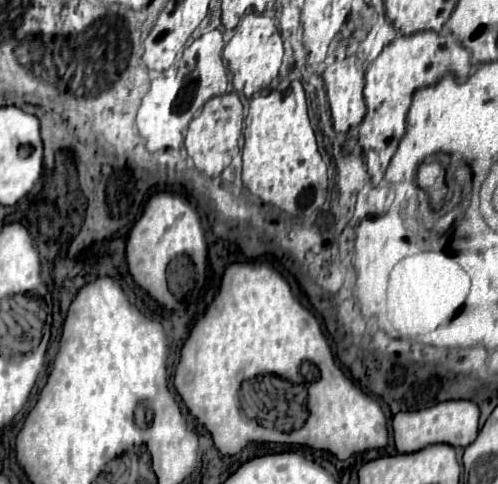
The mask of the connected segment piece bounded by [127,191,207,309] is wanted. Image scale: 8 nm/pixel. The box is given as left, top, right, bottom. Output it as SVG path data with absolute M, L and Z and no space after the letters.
M169 191L155 193L153 197L149 197L143 215L129 231L127 265L137 285L141 285L155 301L163 303L167 309L175 309L177 301L167 287L165 271L169 261L181 253L189 255L193 261L201 261L201 269L207 271L207 245L205 245L199 215L183 195L169 193Z

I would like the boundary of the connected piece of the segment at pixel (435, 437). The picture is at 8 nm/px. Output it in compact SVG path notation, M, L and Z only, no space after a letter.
M443 401L421 411L401 411L393 415L393 439L399 453L413 453L433 443L467 447L479 433L479 407L473 401Z

